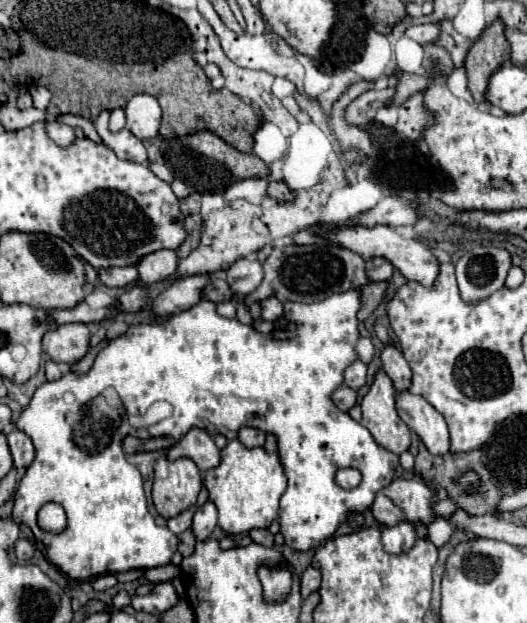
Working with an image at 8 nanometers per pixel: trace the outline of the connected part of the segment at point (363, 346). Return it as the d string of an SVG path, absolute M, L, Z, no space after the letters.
M361 338L357 344L357 352L359 352L359 358L363 362L371 362L375 356L375 346L373 346L371 338Z

